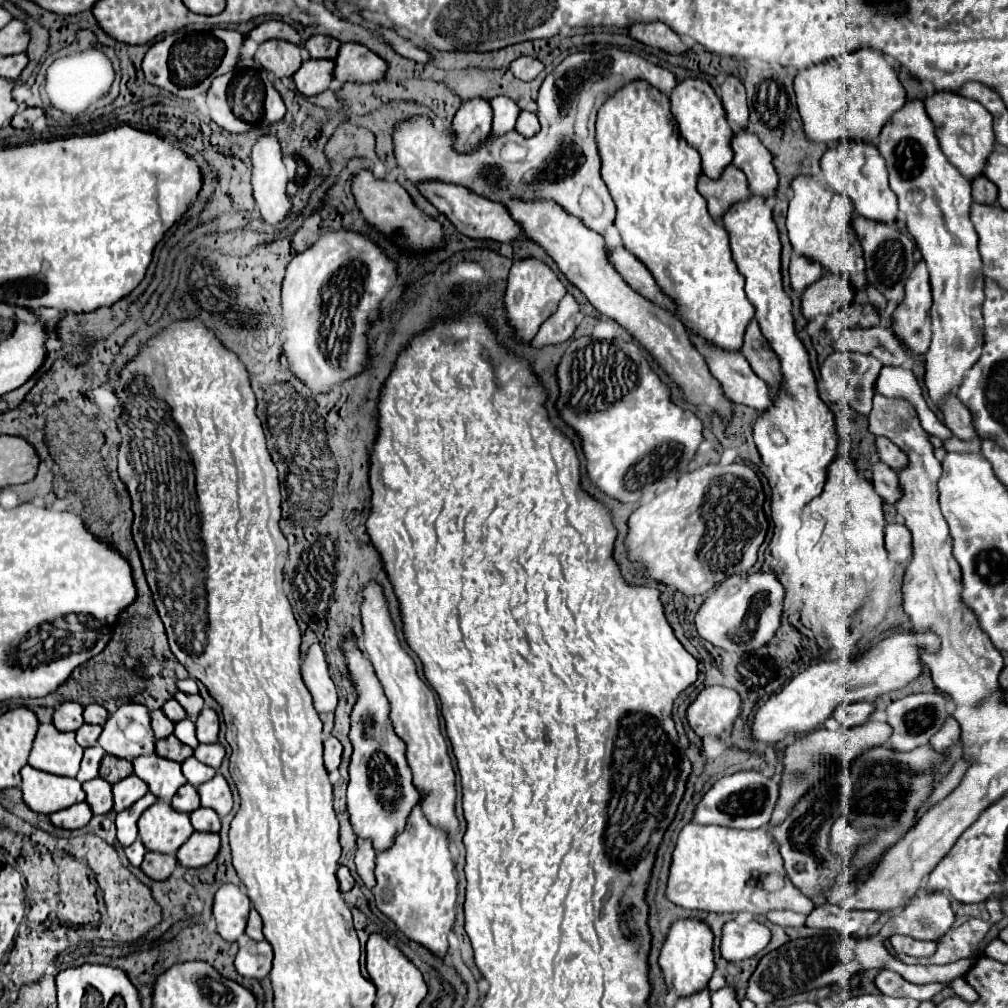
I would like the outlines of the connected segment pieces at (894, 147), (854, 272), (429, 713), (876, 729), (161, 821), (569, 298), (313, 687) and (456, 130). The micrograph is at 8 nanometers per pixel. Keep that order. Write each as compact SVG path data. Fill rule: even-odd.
M914 100L906 102L904 110L898 110L892 116L892 122L884 126L880 138L878 138L878 150L882 158L886 160L886 168L890 172L890 188L898 196L900 202L900 214L906 218L908 232L912 234L914 242L918 244L922 258L928 264L930 272L930 284L932 284L932 342L926 352L926 374L924 384L928 390L930 400L936 408L944 406L944 398L950 394L956 394L960 388L960 382L964 380L964 372L972 368L976 358L982 354L984 346L984 316L982 316L982 304L984 304L984 274L982 274L982 258L978 250L978 238L976 230L970 222L970 182L960 176L960 172L950 166L950 162L944 158L944 154L938 148L938 140L934 136L932 120L928 118L924 110L924 102Z
M796 176L792 182L792 198L786 216L788 238L794 254L804 254L824 266L824 274L840 274L848 278L856 296L866 294L866 272L862 260L862 246L852 230L854 208L848 196L836 194L822 186L816 178Z
M372 580L364 588L364 602L362 602L362 624L364 624L364 636L362 636L362 650L366 650L378 680L382 682L382 688L390 700L390 720L394 724L396 734L406 742L406 760L414 774L414 784L420 790L426 790L428 796L424 800L424 814L434 826L446 828L450 834L458 828L458 818L454 816L454 770L448 758L446 742L440 734L440 722L438 722L438 708L434 700L434 692L420 680L416 672L416 664L410 658L410 654L402 648L400 638L396 634L396 624L392 620L388 598L384 594L384 588Z
M866 722L866 724L854 726L854 728L840 728L840 730L834 730L834 732L826 730L826 728L820 728L820 730L814 730L812 734L796 740L790 748L786 748L784 772L782 772L782 782L780 782L780 798L778 798L776 810L772 814L770 826L782 822L786 818L786 814L790 812L790 808L794 806L794 802L804 792L808 792L808 788L814 786L828 772L826 766L816 764L816 762L822 762L822 760L828 762L828 758L832 758L832 760L840 760L842 766L848 770L850 764L854 762L854 758L858 758L864 750L868 750L872 746L886 744L890 734L892 734L892 728L886 722ZM784 782L788 782L788 784L784 784Z
M162 800L144 810L144 814L138 820L138 830L148 850L172 856L194 832L188 814L174 810L170 804Z
M566 294L560 300L558 310L540 326L540 332L534 336L532 346L544 348L570 340L576 330L576 314L578 314L578 302L574 300L572 294Z
M312 644L308 648L308 654L302 660L300 674L304 678L304 684L308 686L308 692L314 698L314 708L318 712L334 712L338 694L336 694L336 686L328 674L324 652L322 652L320 644Z
M482 98L468 100L460 106L452 120L452 148L458 154L472 154L490 136L492 108Z

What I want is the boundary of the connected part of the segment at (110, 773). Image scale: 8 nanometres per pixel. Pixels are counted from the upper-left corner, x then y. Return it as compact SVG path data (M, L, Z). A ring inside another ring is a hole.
M106 754L100 762L100 778L110 782L110 784L116 784L118 780L122 780L130 774L132 774L132 762L130 760Z

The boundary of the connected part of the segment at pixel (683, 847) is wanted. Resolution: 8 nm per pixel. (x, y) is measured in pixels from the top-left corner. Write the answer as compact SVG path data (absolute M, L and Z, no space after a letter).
M690 822L678 836L666 894L674 904L706 912L768 914L770 910L794 910L810 914L814 910L814 904L784 874L780 848L768 834L768 828L734 830Z

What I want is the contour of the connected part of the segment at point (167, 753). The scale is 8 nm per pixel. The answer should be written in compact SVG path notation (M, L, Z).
M168 736L164 740L156 740L156 754L168 760L184 762L188 756L194 754L194 750L190 746L184 746L176 736Z

